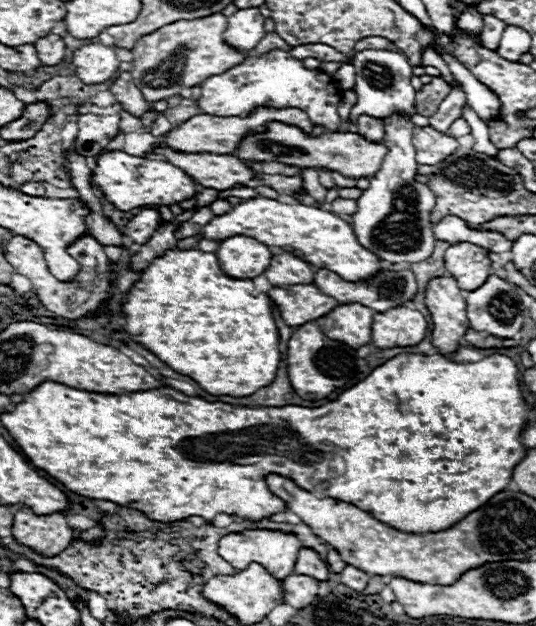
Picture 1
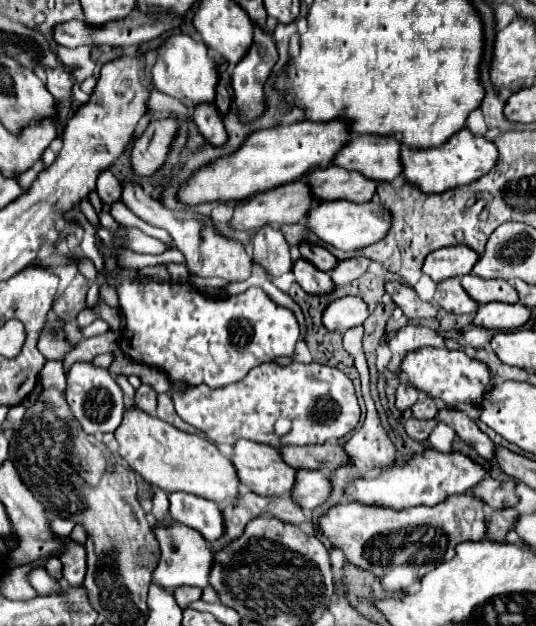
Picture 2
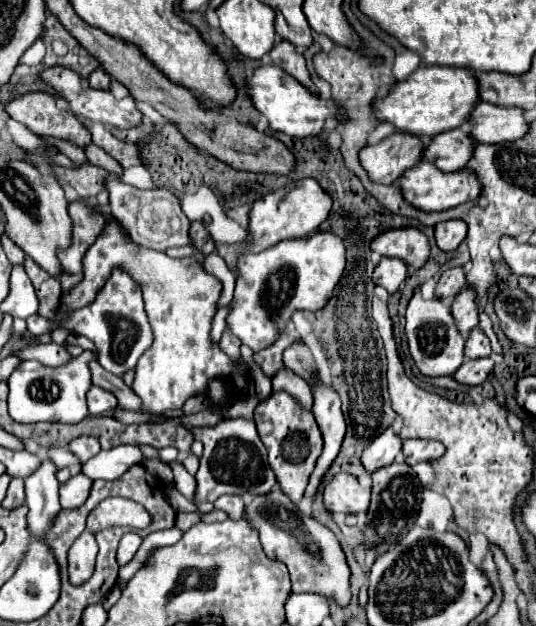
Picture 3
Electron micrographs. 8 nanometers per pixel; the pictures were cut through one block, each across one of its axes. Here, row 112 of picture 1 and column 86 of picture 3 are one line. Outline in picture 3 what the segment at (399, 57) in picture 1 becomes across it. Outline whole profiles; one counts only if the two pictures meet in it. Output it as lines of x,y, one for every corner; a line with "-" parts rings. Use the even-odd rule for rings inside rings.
86,350
78,358
72,358
66,366
50,368
40,362
20,362
12,376
8,378
10,396
8,410
16,422
36,424
36,422
54,422
54,424
78,424
86,418
86,392
92,386
92,376
88,374
88,362
94,360
94,352

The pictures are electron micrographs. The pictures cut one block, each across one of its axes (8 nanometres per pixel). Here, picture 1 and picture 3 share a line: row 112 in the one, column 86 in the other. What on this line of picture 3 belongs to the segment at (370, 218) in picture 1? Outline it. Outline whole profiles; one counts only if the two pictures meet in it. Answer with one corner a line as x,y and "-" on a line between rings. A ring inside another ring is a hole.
92,386
86,394
86,400
88,400
88,410
90,414
102,414
106,410
112,410
118,402
116,398
108,392
108,390
100,390
98,386

